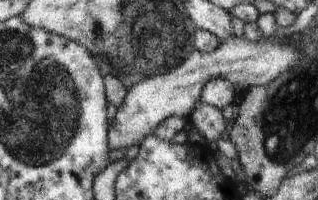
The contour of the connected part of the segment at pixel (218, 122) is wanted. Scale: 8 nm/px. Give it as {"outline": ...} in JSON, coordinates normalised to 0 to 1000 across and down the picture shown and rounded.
{"outline":[[[632,500],[610,525],[613,540],[594,585],[648,705],[686,705],[711,685],[714,610],[701,590],[698,545],[638,515]]]}

